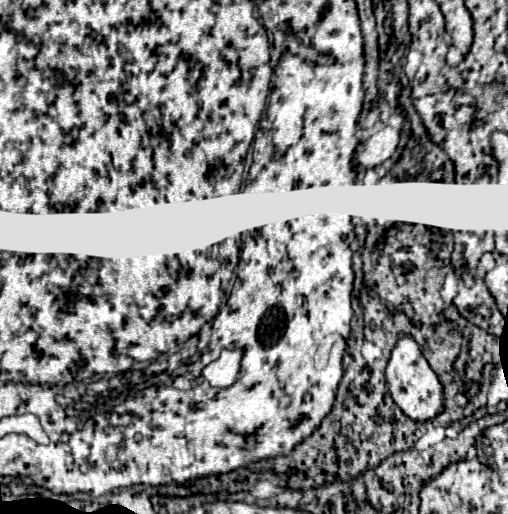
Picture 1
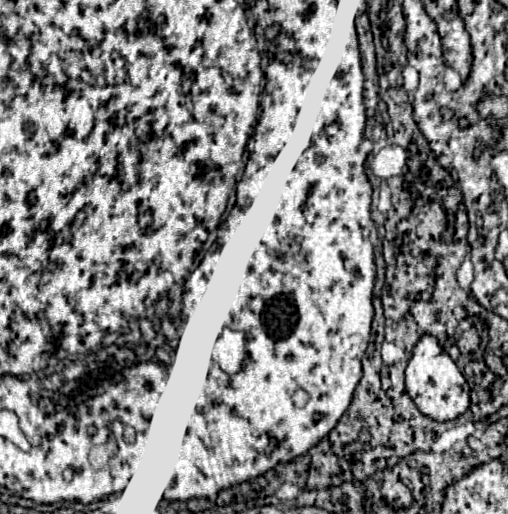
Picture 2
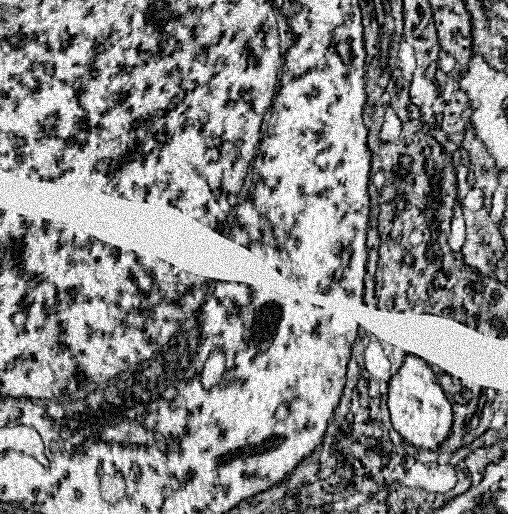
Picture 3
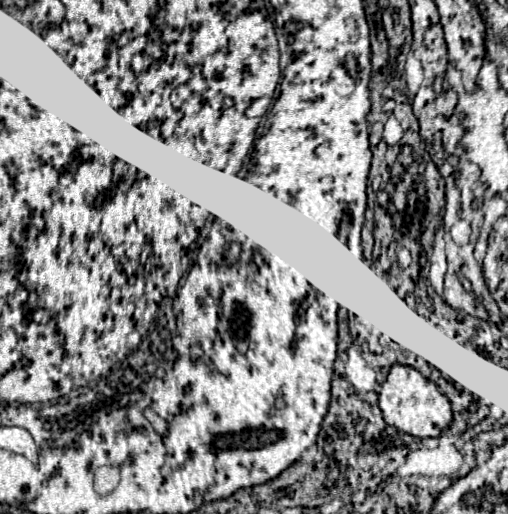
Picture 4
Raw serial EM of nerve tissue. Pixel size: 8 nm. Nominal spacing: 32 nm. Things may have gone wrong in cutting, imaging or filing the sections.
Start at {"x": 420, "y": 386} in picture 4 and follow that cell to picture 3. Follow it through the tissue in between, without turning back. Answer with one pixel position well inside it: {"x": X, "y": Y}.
{"x": 417, "y": 407}

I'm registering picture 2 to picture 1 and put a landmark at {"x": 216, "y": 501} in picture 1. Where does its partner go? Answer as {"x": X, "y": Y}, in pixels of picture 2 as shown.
{"x": 247, "y": 507}

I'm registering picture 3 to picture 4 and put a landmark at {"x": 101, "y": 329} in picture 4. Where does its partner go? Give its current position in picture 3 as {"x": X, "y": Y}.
{"x": 108, "y": 332}

